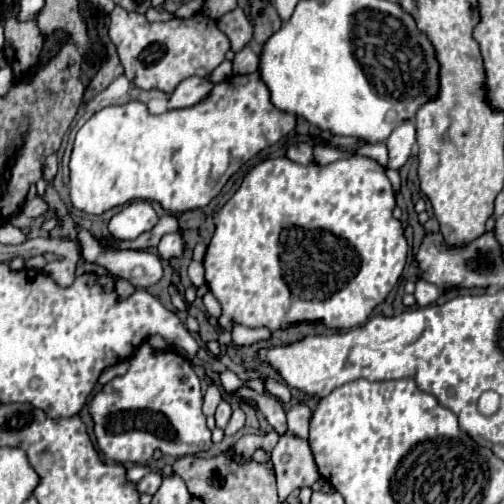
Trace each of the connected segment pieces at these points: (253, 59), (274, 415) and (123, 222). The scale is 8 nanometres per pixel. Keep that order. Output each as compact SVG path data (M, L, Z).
M244 46L240 52L236 52L234 60L234 74L250 74L258 70L258 54L248 46Z
M248 387L238 389L235 394L248 401L254 401L256 408L264 414L264 418L274 426L274 430L278 434L284 434L286 432L286 410L284 410L284 406L282 406L280 400L276 400L274 396L270 396L266 392L260 394L260 392L256 392L256 390Z
M135 200L112 216L112 220L108 222L108 230L114 238L132 240L152 230L156 222L158 222L158 214L154 212L152 204L144 200Z

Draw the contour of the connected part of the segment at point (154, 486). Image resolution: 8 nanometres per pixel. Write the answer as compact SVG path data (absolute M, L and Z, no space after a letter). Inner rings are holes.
M150 472L150 474L146 474L140 482L138 482L138 490L140 492L148 492L148 494L154 494L158 488L160 488L160 474L154 474L154 472Z

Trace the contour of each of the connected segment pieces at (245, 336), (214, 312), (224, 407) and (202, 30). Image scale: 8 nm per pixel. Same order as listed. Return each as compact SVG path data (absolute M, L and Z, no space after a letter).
M236 325L232 328L232 344L249 345L262 340L267 340L271 336L268 328L252 329L242 325Z
M209 291L205 294L205 296L203 296L203 304L210 316L218 318L221 314L222 309L220 303L216 300L214 296L211 295L213 294Z
M222 400L222 402L218 404L218 410L216 410L216 426L218 426L218 428L226 428L230 416L232 416L232 406L230 406L230 402Z
M116 6L110 14L108 36L118 50L126 78L142 90L156 88L166 94L188 76L208 76L230 48L226 34L222 34L214 22L210 28L210 20L202 14L188 20L174 16L166 22L146 22L142 14L128 12L122 6Z

